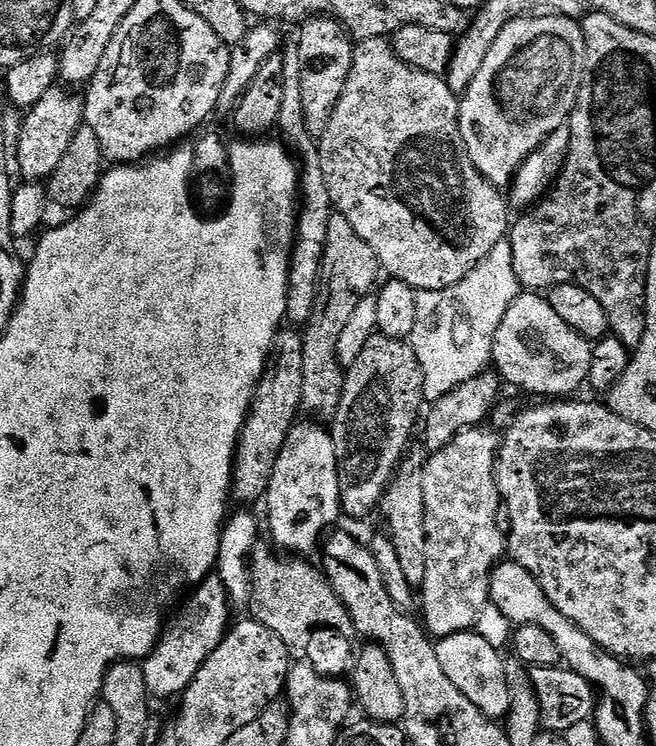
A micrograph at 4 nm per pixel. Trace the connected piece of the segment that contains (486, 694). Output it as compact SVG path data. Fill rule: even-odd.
M474 630L459 632L453 636L445 636L436 644L438 662L442 670L446 670L446 678L482 710L490 719L497 722L503 721L508 715L511 706L511 696L507 686L506 670L504 669L505 657L486 638L482 638Z

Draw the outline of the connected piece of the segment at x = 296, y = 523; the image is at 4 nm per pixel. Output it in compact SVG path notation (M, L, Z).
M312 420L307 422L308 424L297 424L287 436L286 442L278 454L278 462L274 466L273 476L264 497L264 505L266 504L268 510L268 532L272 535L273 540L271 543L277 549L288 554L308 554L304 552L312 552L316 547L317 551L321 547L326 533L333 527L331 524L336 519L341 519L342 516L340 483L338 482L338 454L334 450L332 433L325 425L324 427L318 425L321 423Z

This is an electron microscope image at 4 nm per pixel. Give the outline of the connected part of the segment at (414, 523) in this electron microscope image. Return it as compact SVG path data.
M405 455L391 484L384 491L384 499L380 501L379 515L384 515L388 523L386 529L392 545L398 550L398 560L402 562L402 570L406 570L406 582L414 590L423 589L426 578L426 562L428 561L428 531L426 530L426 506L424 505L424 466L425 457Z

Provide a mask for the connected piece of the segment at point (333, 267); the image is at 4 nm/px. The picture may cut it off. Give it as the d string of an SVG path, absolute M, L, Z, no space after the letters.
M333 214L330 230L326 230L326 254L320 271L320 293L314 306L314 314L303 329L304 338L304 386L302 388L301 409L309 412L309 417L335 417L344 393L345 365L340 365L336 351L344 331L352 324L364 295L377 287L376 279L382 276L380 259L370 245L358 236L358 230L346 222L346 218Z

